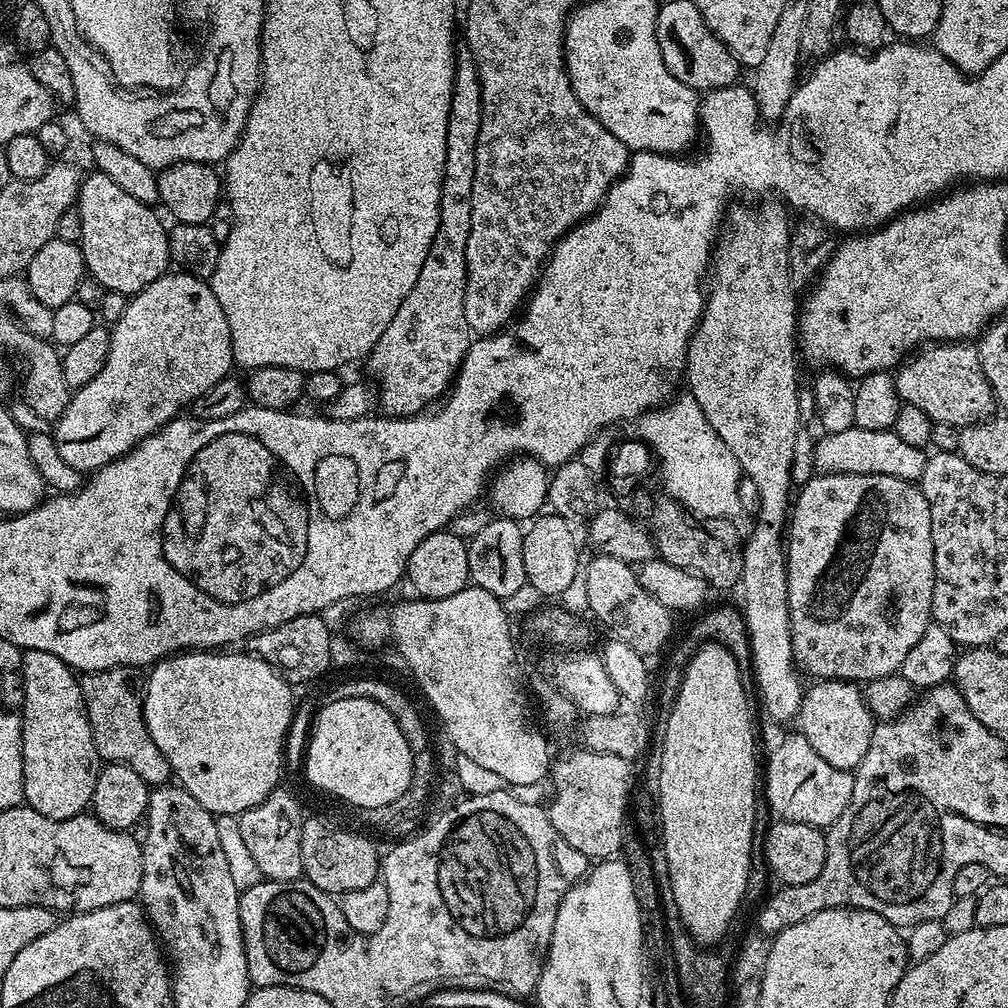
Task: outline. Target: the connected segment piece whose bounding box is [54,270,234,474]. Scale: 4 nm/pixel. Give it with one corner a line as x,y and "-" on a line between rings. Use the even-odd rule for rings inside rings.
172,270
150,282
150,286
129,300
132,301
125,306
120,321
111,325
112,341
102,370
90,378
86,386
73,391
72,401
54,421
58,454
85,474
114,462
147,436
153,436
159,428
177,419
181,415
180,408
187,409
234,368
230,326
226,326
226,314
222,314
222,306
218,306
218,298
214,298
214,290
207,279
-
80,448
88,448
88,452
80,453

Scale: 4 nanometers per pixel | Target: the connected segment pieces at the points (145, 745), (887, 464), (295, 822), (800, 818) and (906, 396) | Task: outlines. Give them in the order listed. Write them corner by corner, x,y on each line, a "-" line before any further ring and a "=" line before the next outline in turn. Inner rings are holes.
121,666
81,675
79,682
94,746
101,761
130,766
130,770
135,770
150,786
167,785
173,779
172,767
158,746
154,746
154,738
150,738
144,721
141,673
135,668
=
853,427
841,432
829,432
815,441
812,453
815,471
823,474
886,474
890,478
919,481
924,470
925,449
902,442
894,430
862,430
=
278,786
261,804
241,812
238,819
242,838
263,879
290,882
303,877
302,826
306,812
302,804
300,808
294,793
287,792
284,786
=
793,734
773,750
768,760
768,777
765,780
763,777
762,788
768,791
768,804
779,819
827,830
852,801
855,781
852,772
830,766
804,736
=
933,343
899,365
895,378
901,401
918,406
918,410
926,410
926,414
937,424
962,429
993,415
992,387
982,370
979,351
971,343

